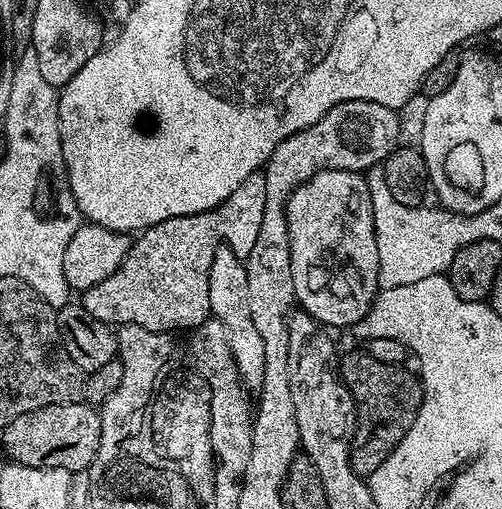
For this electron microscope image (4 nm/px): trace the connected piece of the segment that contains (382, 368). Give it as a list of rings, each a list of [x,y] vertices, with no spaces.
[[[366,354],[348,356],[339,361],[340,379],[356,401],[356,433],[352,435],[352,469],[362,477],[369,477],[390,458],[390,454],[402,442],[406,430],[414,422],[424,401],[424,386],[407,372],[407,367],[378,362]]]

